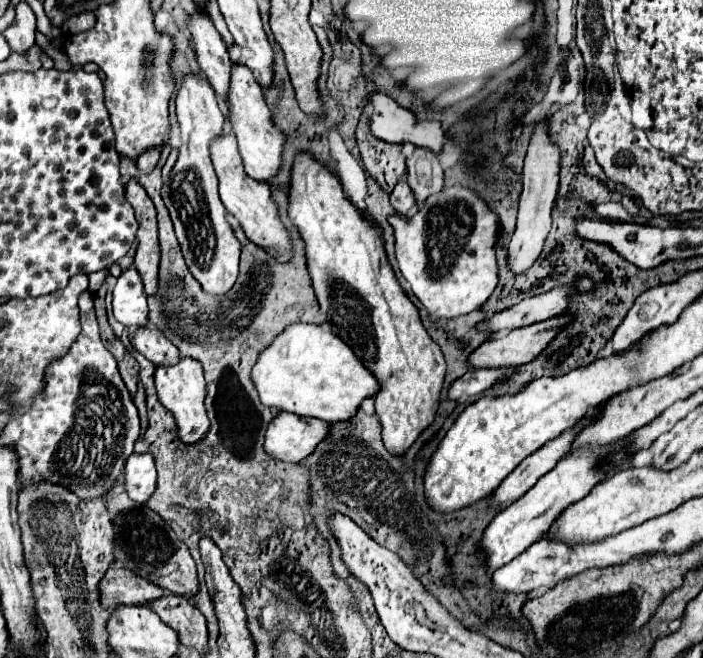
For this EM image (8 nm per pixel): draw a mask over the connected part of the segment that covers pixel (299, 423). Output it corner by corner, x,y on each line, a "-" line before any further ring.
280,413
266,431
264,447
268,455
280,461
300,463
302,459
312,455
316,445
328,435
330,423
326,421
298,417
294,413

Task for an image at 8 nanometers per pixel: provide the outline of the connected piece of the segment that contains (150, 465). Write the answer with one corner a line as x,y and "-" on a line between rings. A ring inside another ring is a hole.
150,453
130,455
126,469
124,469
124,477
126,477
128,497
136,503
146,503
156,489
154,457

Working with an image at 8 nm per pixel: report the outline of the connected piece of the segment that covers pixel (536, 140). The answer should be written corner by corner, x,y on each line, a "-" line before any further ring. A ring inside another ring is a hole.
536,123
530,137
526,161
524,161
524,171
522,171
524,187
520,195
518,223
508,249
508,265
514,273
524,273
538,259
544,247
544,239
550,231
550,211
554,207
556,191
558,191
558,171
560,171
560,149
550,139
548,123

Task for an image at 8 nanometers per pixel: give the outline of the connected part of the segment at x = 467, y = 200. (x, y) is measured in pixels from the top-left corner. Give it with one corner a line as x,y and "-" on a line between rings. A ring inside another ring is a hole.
462,185
444,187
442,191
430,195
418,207
420,209
412,217
404,217
404,215
388,217
388,223
392,225
394,239
396,239
394,243
396,261
400,273
410,283
412,293
434,317
458,317
482,307
482,303
496,289
498,263
496,263
494,245
498,237
498,215
474,191

